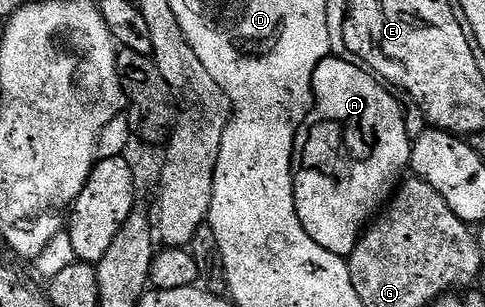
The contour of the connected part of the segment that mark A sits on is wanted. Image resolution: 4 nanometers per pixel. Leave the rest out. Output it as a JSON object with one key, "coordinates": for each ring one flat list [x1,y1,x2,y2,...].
{"coordinates":[[328,56,324,62,317,64,317,68,313,72,313,84,311,85,313,109,308,113,307,119,303,122,302,126,299,127,299,135,295,138,295,151,291,161,291,174,295,178,295,217,301,220,304,234,308,234,318,246,325,248,325,252,333,252,342,258,347,258,355,251,355,246,360,238,362,238,363,231,367,229,372,219,386,207,389,199,394,195,397,187,400,185,401,179,408,173,411,165,413,134,403,130,406,128,407,122,399,115,398,104,390,102,386,98,386,89,388,90,388,87,381,84,380,79,364,69,362,65,356,64,347,58]]}

